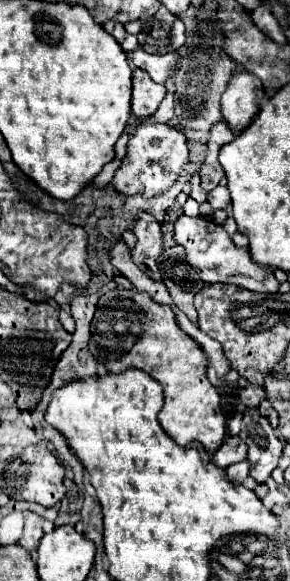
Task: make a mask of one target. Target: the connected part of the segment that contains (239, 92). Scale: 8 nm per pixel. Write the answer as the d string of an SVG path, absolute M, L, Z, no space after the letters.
M235 70L227 82L227 88L221 96L223 118L233 130L241 130L253 120L265 100L265 92L261 80L247 72Z

